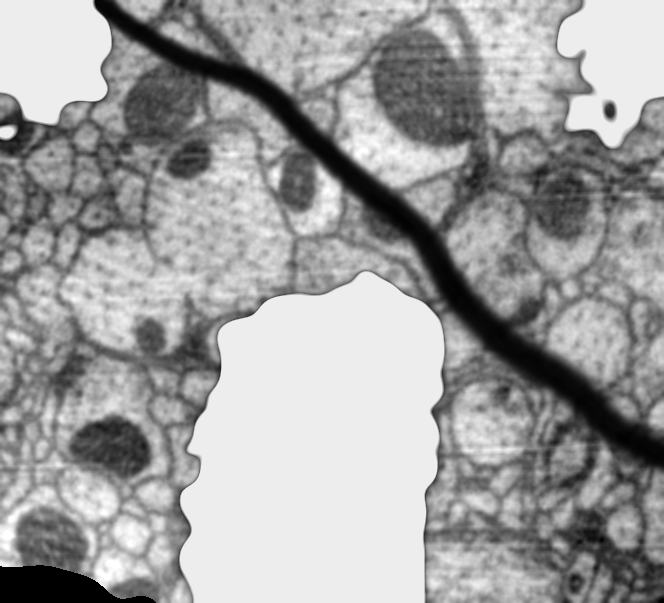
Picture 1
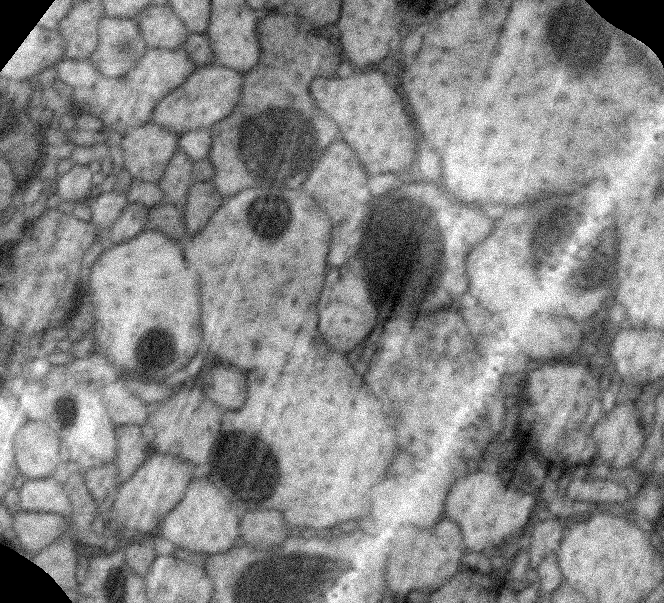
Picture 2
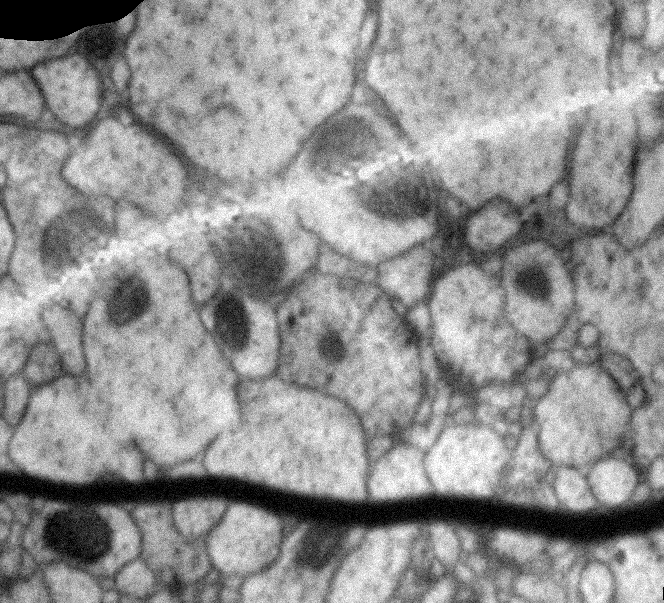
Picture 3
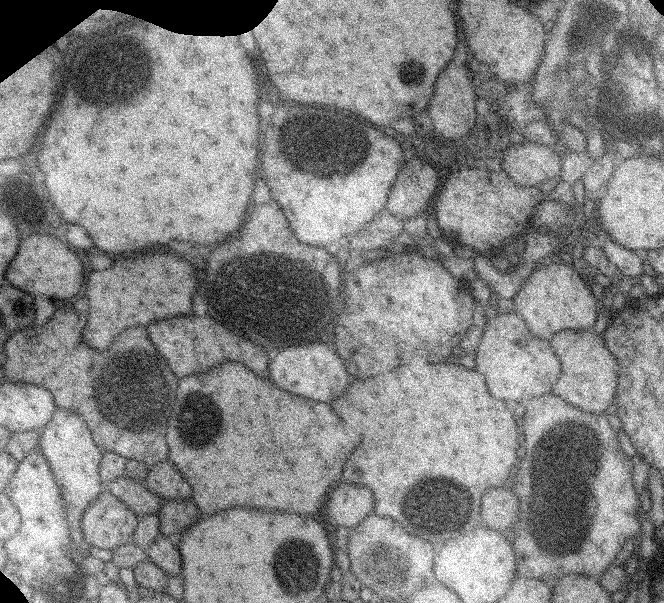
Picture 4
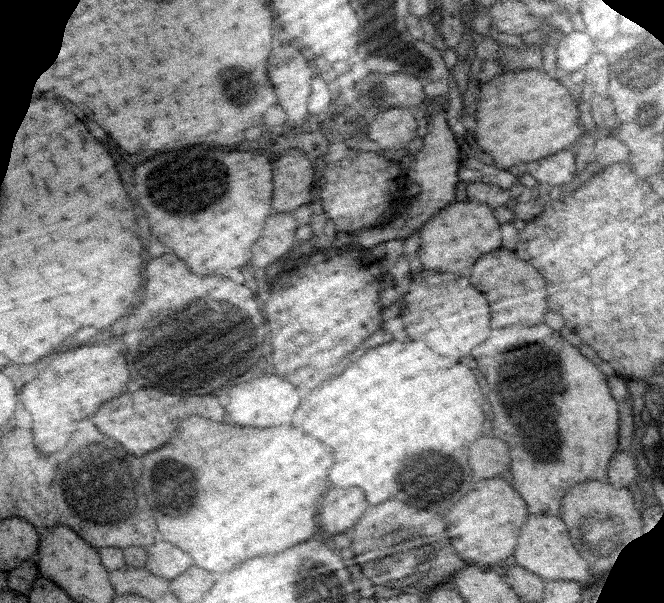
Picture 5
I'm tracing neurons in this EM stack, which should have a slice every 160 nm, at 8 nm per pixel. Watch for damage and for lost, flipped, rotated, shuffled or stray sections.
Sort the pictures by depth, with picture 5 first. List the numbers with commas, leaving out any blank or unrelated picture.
5, 4, 2, 3, 1

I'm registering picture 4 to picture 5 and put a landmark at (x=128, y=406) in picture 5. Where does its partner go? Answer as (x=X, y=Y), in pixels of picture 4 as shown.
(x=189, y=327)

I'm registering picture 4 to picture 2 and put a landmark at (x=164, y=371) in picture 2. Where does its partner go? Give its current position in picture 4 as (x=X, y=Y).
(x=317, y=561)

